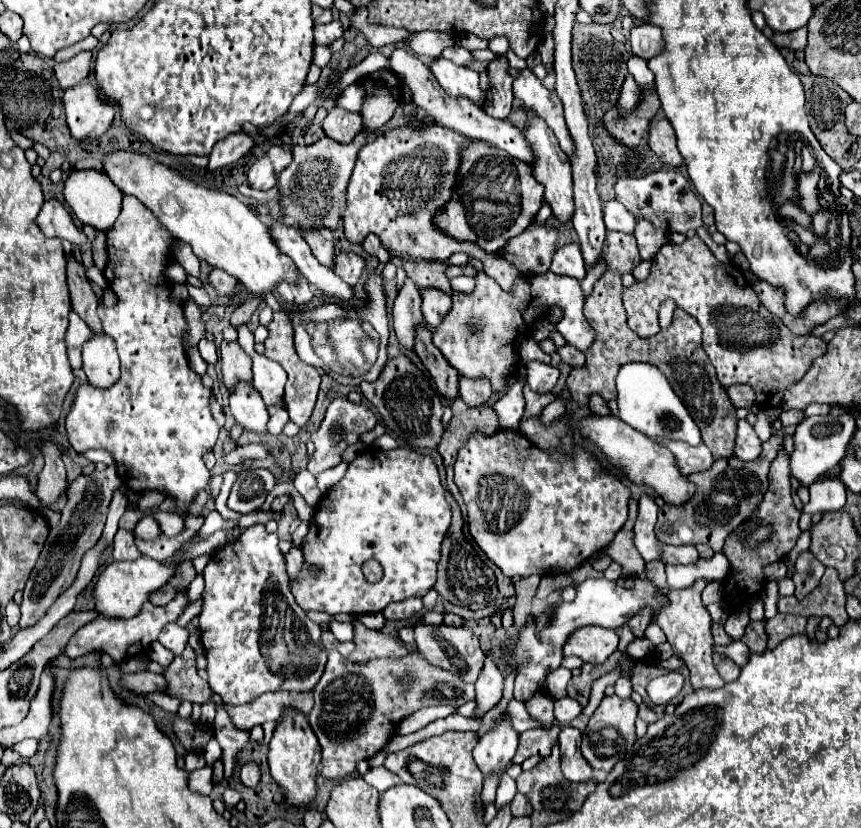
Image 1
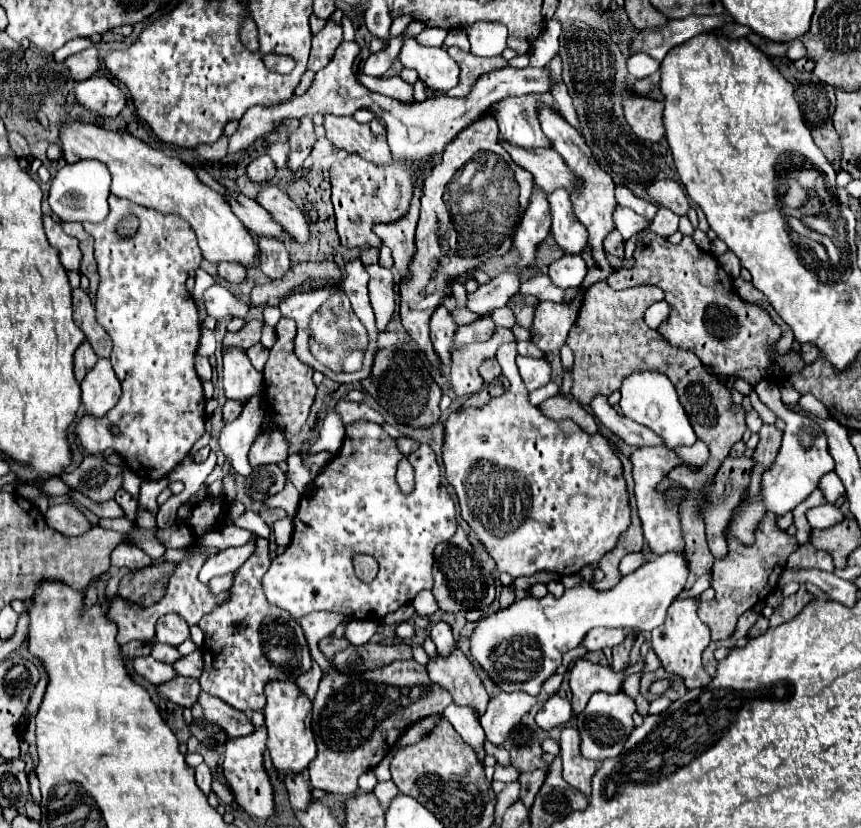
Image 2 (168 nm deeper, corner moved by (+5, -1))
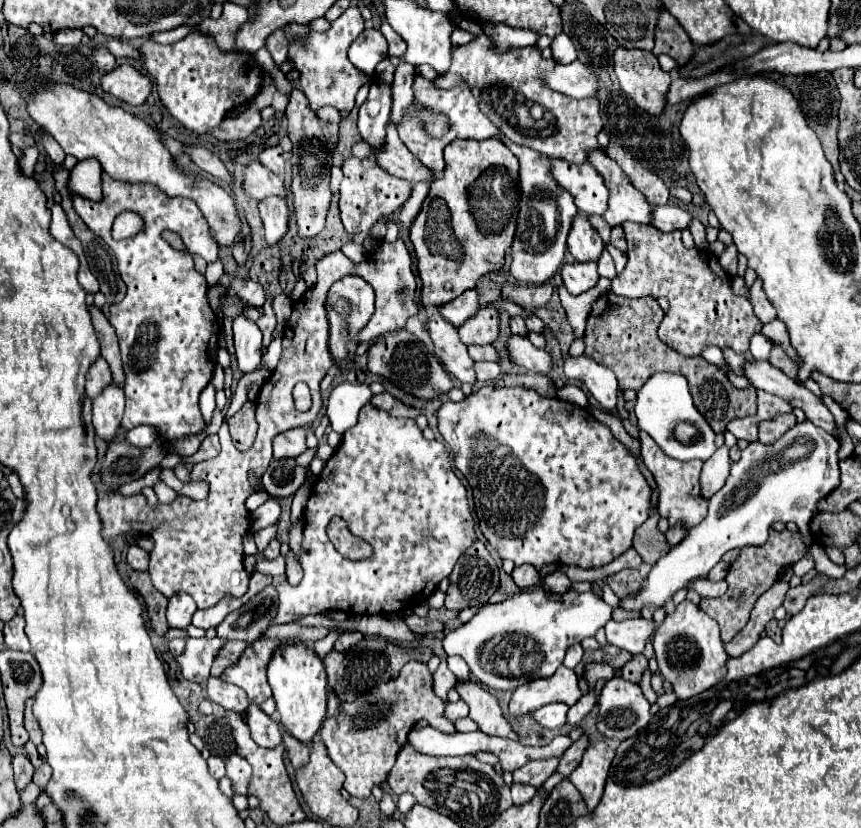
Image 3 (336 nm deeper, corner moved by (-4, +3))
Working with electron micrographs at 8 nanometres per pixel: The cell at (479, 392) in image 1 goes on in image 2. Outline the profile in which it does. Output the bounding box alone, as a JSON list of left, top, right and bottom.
[450,328,514,396]

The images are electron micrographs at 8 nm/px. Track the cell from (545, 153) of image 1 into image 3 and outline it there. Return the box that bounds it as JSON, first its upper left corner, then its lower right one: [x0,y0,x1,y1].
[567,214,603,262]

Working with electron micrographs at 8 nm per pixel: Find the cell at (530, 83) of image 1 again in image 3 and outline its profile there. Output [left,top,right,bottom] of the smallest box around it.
[589,150,651,226]

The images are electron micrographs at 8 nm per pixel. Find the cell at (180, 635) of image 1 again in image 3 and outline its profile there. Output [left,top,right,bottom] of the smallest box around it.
[167,594,197,628]

